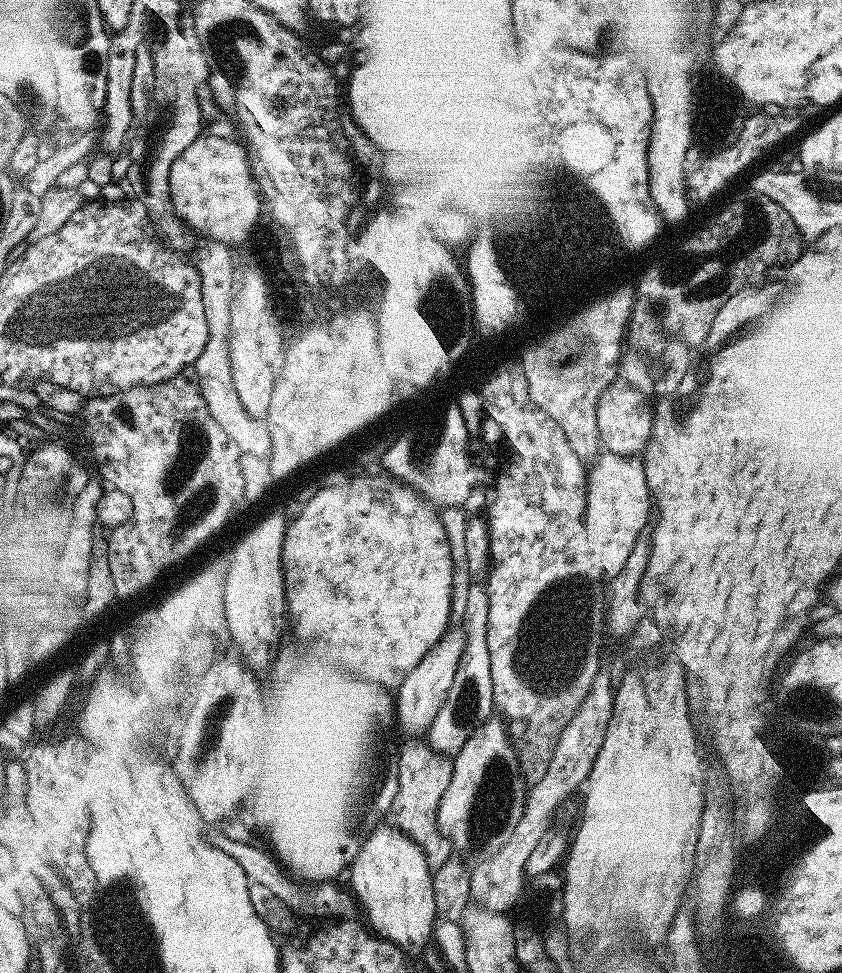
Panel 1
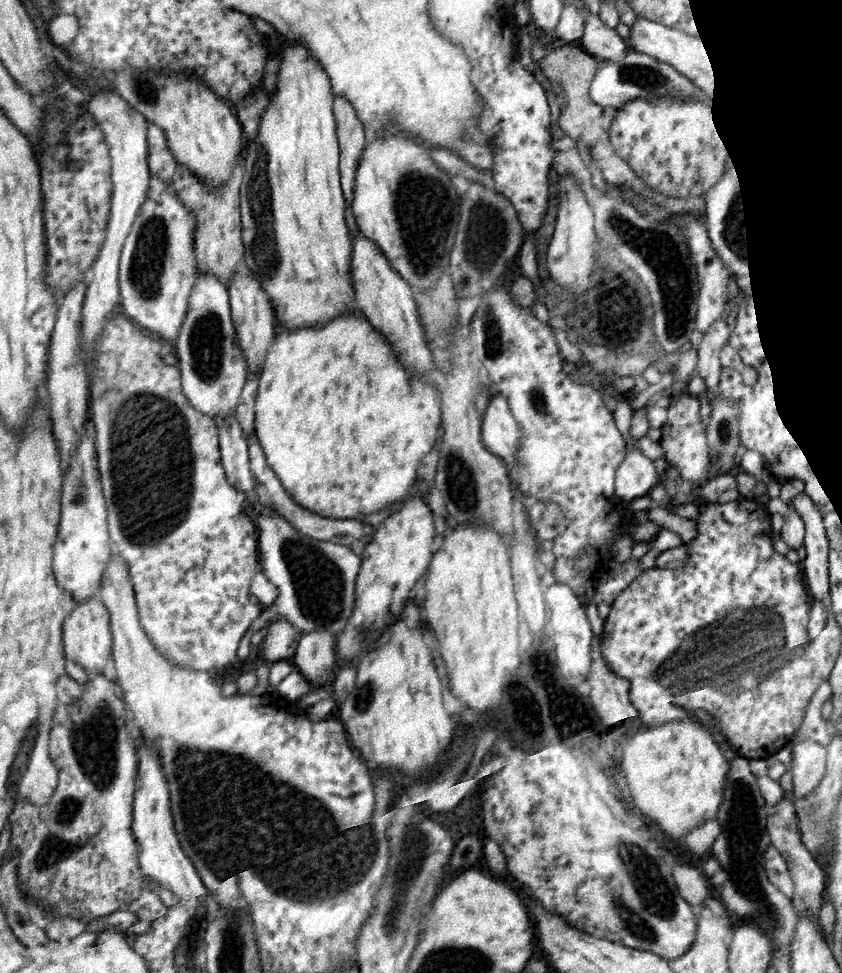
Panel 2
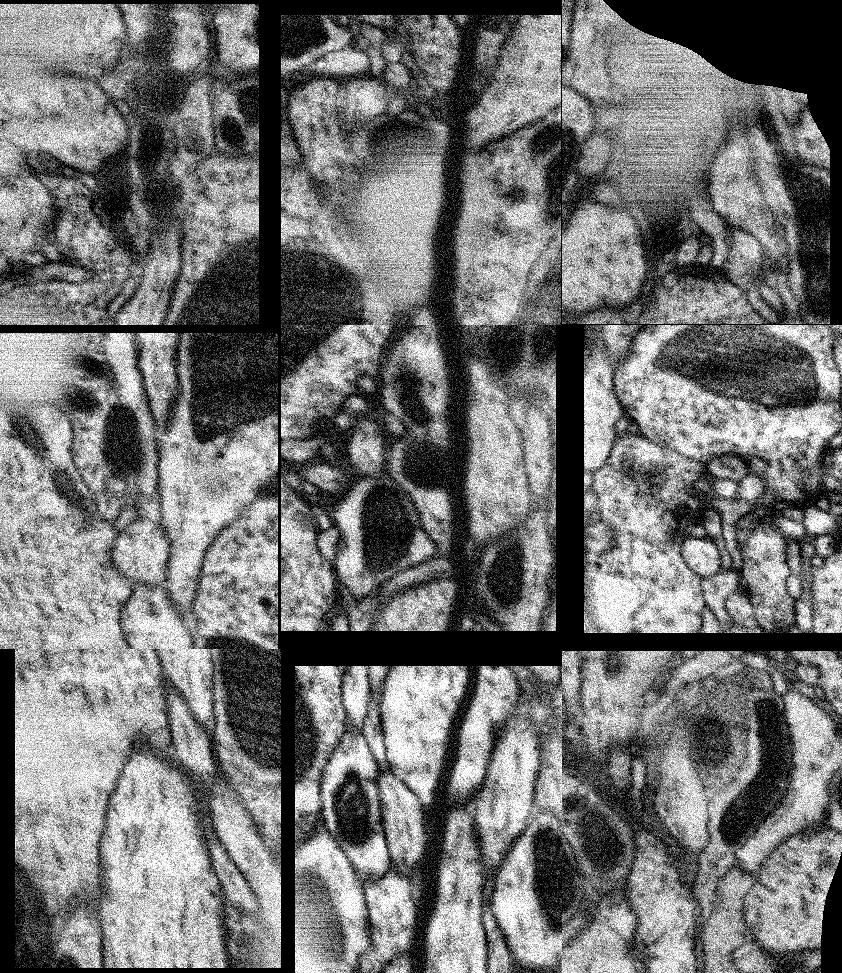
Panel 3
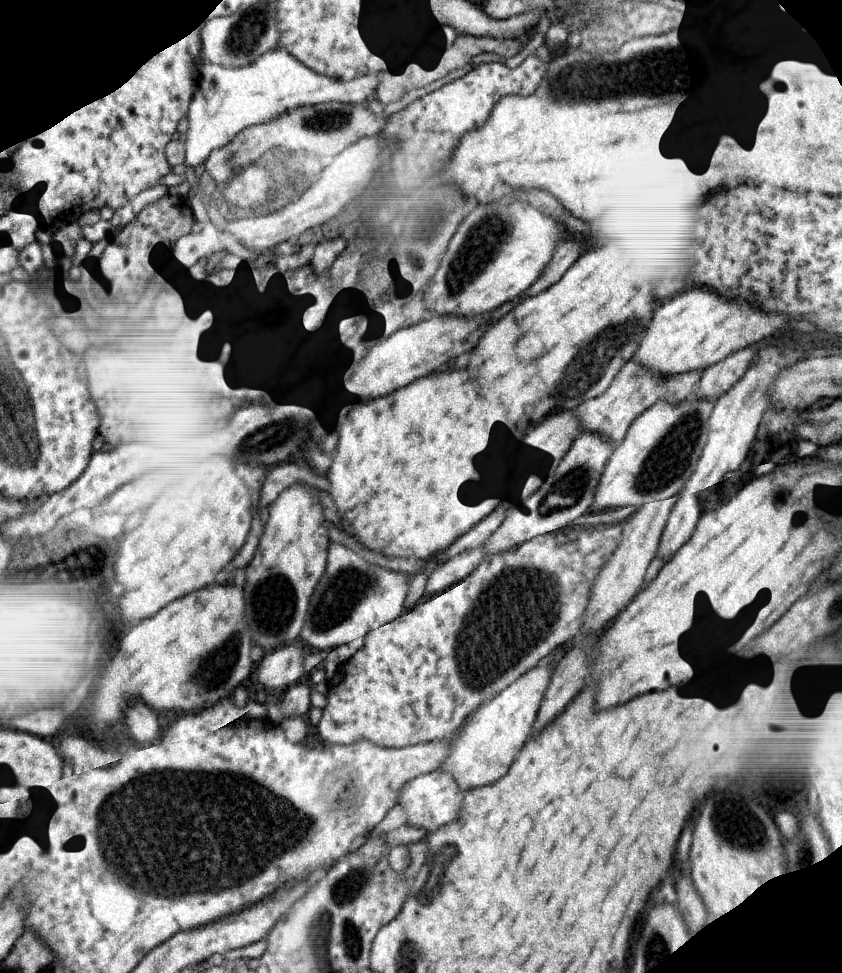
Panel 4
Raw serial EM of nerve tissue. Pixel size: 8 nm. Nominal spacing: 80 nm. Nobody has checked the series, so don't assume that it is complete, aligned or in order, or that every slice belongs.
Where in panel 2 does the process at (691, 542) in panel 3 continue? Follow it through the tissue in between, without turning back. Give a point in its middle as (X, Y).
(636, 475)

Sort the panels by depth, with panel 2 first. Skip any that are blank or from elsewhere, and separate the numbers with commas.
2, 3, 4, 1

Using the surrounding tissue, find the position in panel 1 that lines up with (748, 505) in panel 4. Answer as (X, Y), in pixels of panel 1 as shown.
(579, 911)

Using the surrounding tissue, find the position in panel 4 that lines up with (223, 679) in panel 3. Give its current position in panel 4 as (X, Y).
(518, 666)

